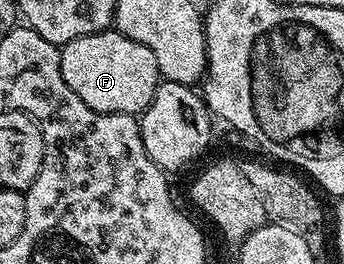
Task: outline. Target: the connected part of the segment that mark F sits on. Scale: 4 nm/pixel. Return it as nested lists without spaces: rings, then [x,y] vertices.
[[[110,30],[80,36],[61,48],[63,82],[91,106],[96,112],[118,112],[128,116],[140,114],[148,108],[162,79],[155,54],[139,42],[127,38],[121,32]]]

